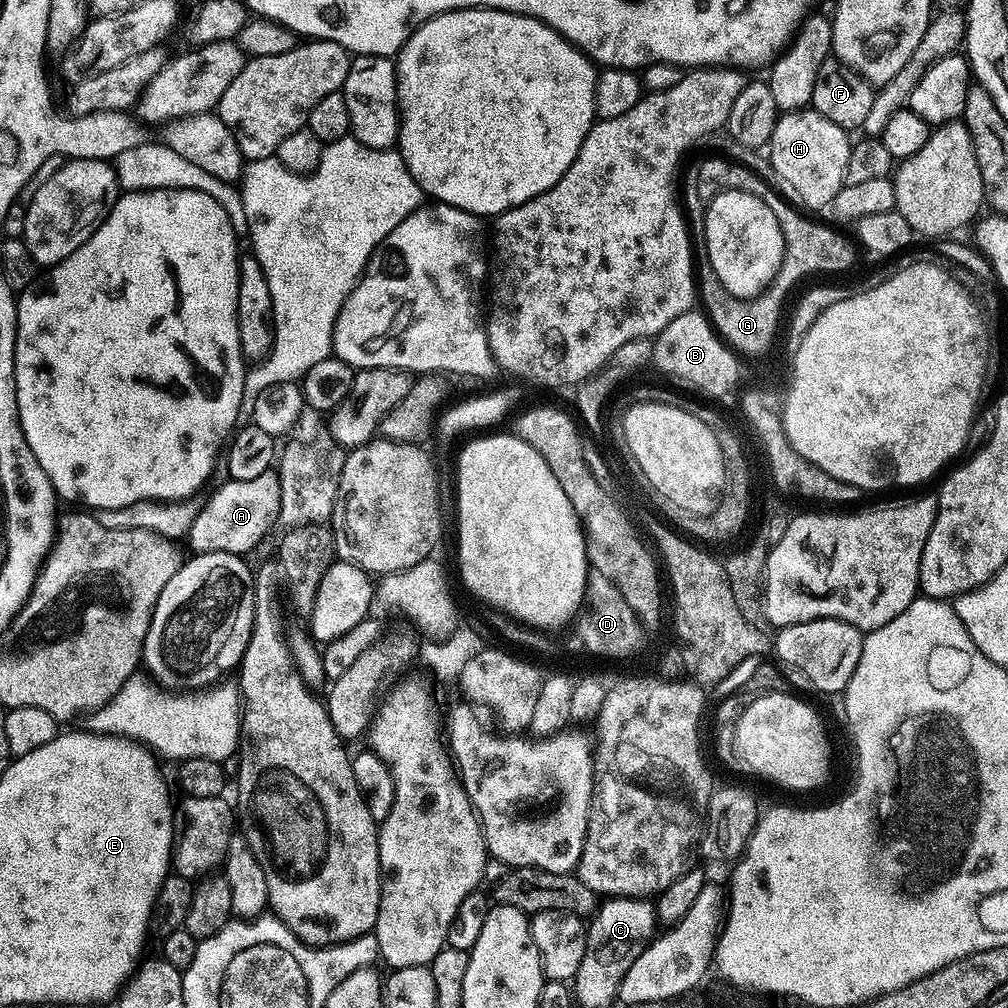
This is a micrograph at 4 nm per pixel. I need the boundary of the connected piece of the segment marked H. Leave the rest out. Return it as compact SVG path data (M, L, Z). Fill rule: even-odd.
M801 110L785 112L777 119L774 134L766 145L766 153L772 159L772 168L780 175L782 183L792 188L792 192L808 208L825 208L831 205L832 200L845 186L846 162L850 162L852 144L848 140L849 133L845 129L834 126L830 118L822 118L815 110Z

